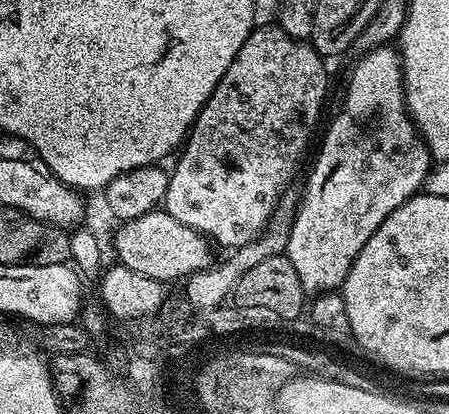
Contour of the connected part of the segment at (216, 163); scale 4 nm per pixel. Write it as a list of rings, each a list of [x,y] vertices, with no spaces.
[[[280,25],[258,26],[247,37],[237,59],[231,61],[227,73],[211,93],[205,107],[197,114],[187,145],[191,151],[183,162],[179,175],[169,186],[163,200],[163,210],[177,221],[194,227],[200,233],[223,235],[237,245],[245,245],[261,234],[273,213],[285,186],[297,171],[297,162],[309,147],[309,138],[321,119],[325,94],[329,91],[326,60],[312,42],[298,39]]]

